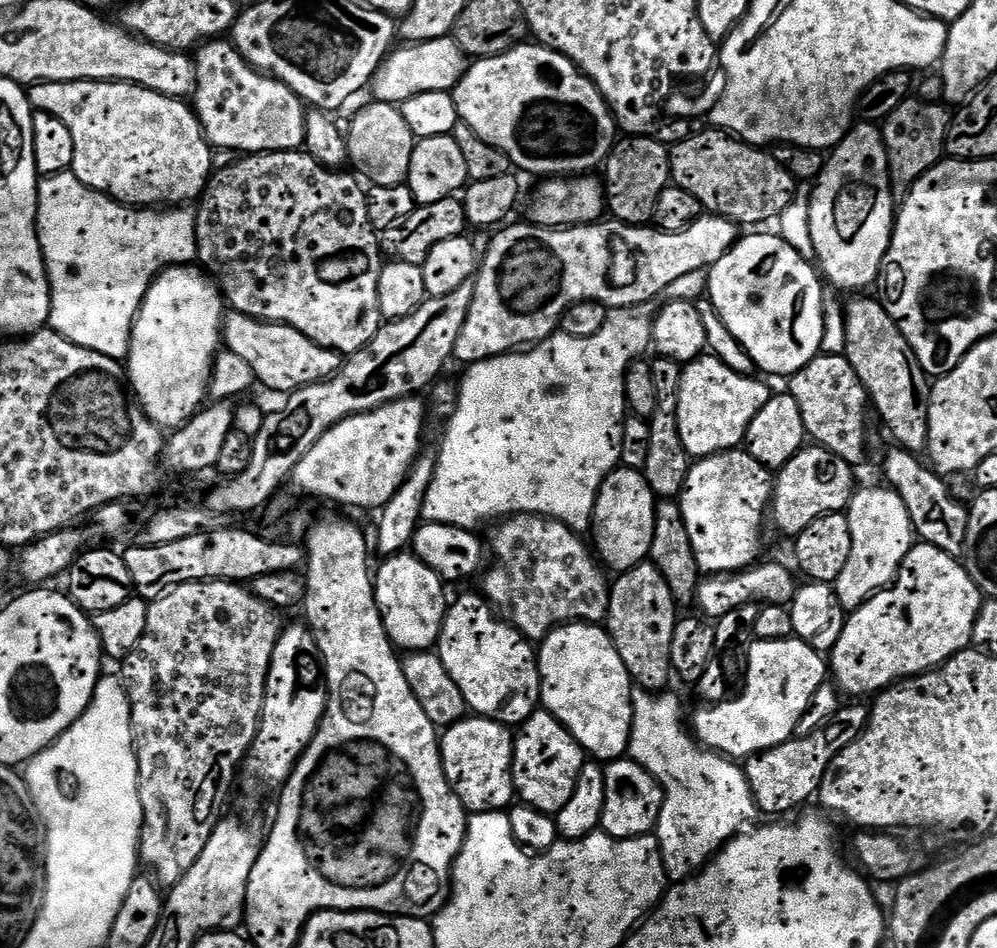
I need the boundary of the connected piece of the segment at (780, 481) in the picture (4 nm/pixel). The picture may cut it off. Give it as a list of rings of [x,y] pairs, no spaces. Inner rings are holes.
[[[801,448],[798,454],[794,454],[794,458],[790,458],[790,462],[786,462],[786,466],[775,473],[770,505],[771,523],[773,520],[777,530],[785,532],[788,538],[795,538],[802,534],[802,530],[806,530],[806,526],[810,526],[810,522],[814,522],[814,518],[844,512],[858,491],[855,474],[852,465],[826,448]]]

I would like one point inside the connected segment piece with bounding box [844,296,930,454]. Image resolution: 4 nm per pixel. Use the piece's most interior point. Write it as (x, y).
(898, 388)

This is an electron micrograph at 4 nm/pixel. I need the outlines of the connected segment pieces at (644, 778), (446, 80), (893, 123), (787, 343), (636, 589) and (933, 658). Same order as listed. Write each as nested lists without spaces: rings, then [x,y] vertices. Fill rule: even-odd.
[[[631,758],[609,760],[604,764],[606,802],[602,806],[600,828],[615,840],[633,840],[636,836],[655,833],[656,823],[662,814],[664,792],[660,784],[640,764]]]
[[[447,36],[421,44],[405,43],[400,47],[404,48],[397,47],[381,64],[370,85],[370,92],[376,95],[373,97],[381,104],[399,106],[414,98],[414,94],[451,92],[470,67],[469,57],[464,55],[455,39]]]
[[[910,98],[894,110],[894,114],[882,121],[884,145],[888,155],[888,173],[892,179],[892,190],[897,197],[907,196],[908,191],[928,171],[939,164],[946,152],[948,128],[952,124],[952,116],[943,103],[935,100]]]
[[[779,234],[747,236],[707,269],[706,296],[760,372],[790,378],[821,355],[825,285],[813,261],[802,258]]]
[[[650,562],[634,566],[629,572],[621,572],[611,581],[608,594],[608,615],[606,631],[612,637],[618,654],[622,654],[622,662],[626,662],[626,670],[633,681],[644,690],[664,690],[668,684],[668,676],[673,675],[670,662],[670,641],[674,638],[674,626],[678,619],[678,605],[670,594],[670,586],[666,586],[666,578]]]
[[[917,543],[906,554],[896,579],[845,619],[841,636],[830,651],[831,679],[841,693],[848,695],[849,692],[852,698],[868,698],[883,692],[885,688],[891,688],[899,681],[919,676],[930,668],[940,667],[951,656],[957,656],[971,645],[974,618],[978,618],[981,603],[980,587],[972,581],[957,557],[929,544]]]

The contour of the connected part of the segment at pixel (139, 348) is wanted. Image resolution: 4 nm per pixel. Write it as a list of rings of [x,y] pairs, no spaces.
[[[199,267],[165,268],[148,287],[132,327],[126,380],[135,399],[136,396],[140,399],[139,407],[161,429],[179,429],[205,403],[210,392],[212,366],[222,348],[225,315],[226,301],[216,281]]]

